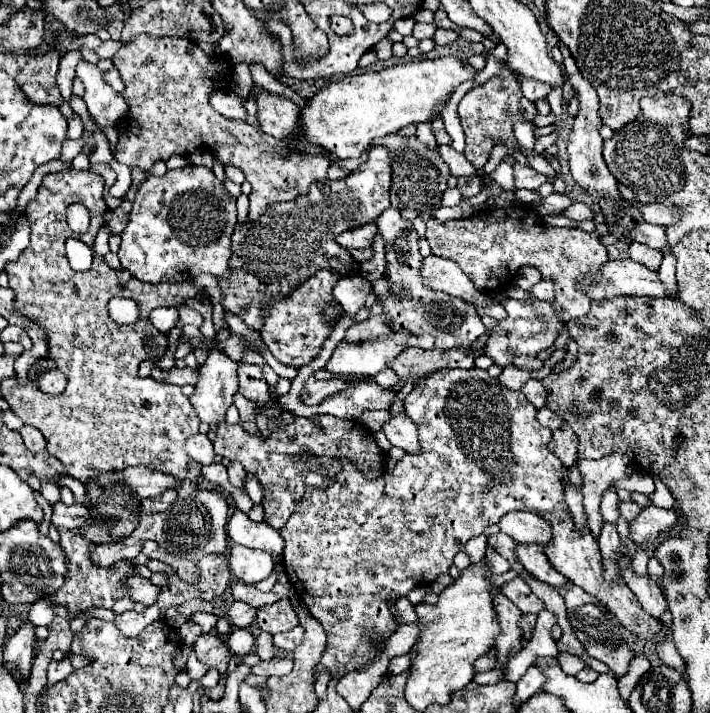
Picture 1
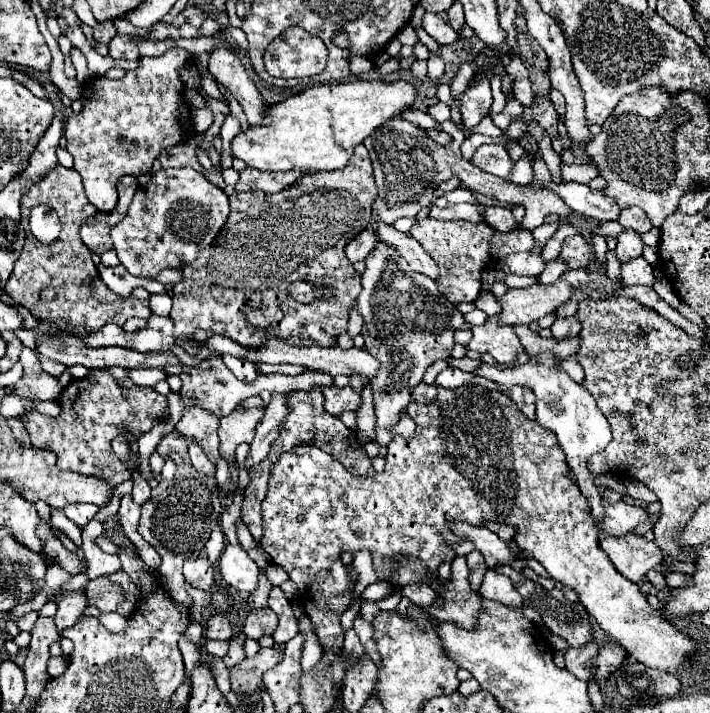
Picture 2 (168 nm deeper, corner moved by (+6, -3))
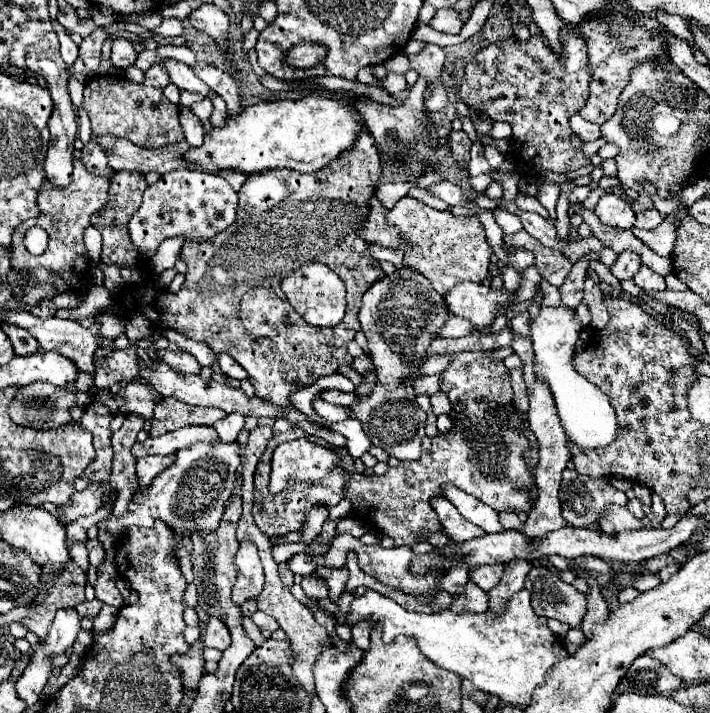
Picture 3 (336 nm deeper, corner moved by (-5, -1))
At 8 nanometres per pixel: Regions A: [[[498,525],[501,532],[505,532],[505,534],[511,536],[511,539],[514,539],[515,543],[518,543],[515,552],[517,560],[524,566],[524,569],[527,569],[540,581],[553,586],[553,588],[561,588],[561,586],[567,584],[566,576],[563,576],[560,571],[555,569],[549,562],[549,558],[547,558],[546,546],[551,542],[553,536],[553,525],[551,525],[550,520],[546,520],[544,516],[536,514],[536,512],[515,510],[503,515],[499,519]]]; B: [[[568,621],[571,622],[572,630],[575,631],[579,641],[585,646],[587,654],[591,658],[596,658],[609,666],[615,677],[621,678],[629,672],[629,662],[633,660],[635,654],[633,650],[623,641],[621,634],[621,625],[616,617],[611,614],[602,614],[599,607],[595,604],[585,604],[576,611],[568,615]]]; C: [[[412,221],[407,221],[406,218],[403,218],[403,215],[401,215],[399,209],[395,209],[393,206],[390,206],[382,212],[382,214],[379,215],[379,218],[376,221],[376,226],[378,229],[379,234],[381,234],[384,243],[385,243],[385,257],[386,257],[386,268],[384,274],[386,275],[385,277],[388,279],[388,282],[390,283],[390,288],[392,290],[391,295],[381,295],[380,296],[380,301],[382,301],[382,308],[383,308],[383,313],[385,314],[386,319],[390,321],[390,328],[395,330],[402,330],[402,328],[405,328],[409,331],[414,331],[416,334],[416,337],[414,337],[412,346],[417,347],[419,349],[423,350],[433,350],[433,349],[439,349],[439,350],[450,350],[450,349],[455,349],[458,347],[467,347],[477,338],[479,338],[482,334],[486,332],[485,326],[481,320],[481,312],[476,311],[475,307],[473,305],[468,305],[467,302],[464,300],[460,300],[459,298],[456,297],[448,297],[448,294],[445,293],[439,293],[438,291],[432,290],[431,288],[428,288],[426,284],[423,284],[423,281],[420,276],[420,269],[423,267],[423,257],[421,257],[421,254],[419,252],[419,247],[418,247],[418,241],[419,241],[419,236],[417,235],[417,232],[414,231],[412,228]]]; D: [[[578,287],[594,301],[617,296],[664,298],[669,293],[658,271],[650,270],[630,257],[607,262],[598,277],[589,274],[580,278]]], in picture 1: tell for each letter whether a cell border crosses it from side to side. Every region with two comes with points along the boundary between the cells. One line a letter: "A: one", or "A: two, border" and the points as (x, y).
A: two, border (518, 545), (538, 544), (545, 547)
B: one
C: one
D: one

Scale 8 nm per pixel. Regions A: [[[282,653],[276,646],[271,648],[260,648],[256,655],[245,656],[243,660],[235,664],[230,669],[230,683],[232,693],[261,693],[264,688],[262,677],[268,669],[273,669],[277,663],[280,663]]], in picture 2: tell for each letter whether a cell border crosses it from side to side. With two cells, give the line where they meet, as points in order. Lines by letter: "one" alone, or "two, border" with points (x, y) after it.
A: one

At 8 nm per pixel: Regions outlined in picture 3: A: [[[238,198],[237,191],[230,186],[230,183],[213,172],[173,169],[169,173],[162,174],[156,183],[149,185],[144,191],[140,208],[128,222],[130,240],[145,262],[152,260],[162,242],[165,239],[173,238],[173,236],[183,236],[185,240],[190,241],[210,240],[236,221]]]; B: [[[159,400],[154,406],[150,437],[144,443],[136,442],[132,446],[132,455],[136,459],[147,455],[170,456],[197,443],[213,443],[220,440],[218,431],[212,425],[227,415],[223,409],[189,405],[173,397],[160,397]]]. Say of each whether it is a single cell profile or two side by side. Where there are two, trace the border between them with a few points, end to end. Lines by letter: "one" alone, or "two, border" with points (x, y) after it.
A: one
B: two, border (211, 426), (192, 424), (173, 428), (156, 436), (150, 436)

